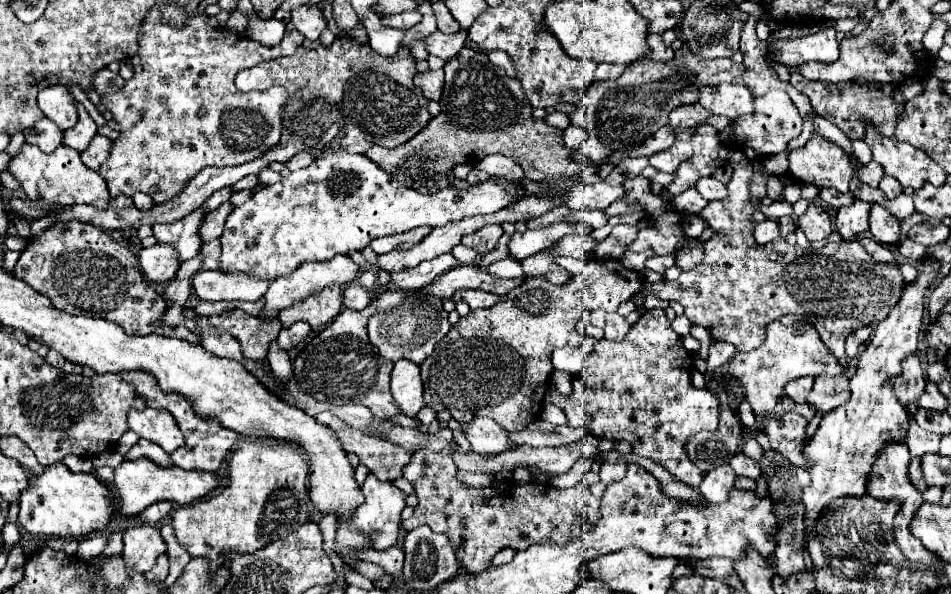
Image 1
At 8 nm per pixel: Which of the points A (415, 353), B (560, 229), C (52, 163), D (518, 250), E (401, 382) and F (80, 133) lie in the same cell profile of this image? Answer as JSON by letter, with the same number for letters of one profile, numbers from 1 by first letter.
{"A":1,"B":2,"C":3,"D":2,"E":4,"F":5}

